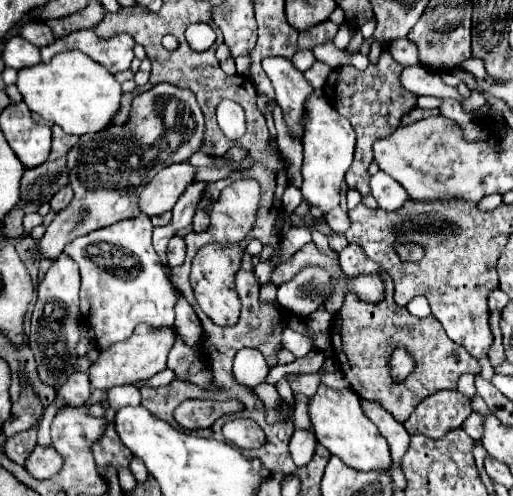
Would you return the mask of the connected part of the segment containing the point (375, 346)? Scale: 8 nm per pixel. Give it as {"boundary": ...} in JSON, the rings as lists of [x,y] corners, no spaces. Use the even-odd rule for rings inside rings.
{"boundary":[[[349,244],[339,254],[339,258],[341,258],[341,268],[349,278],[355,278],[359,274],[379,272],[385,280],[385,300],[383,302],[369,304],[369,302],[359,300],[355,294],[347,294],[343,308],[337,316],[339,322],[331,324],[331,344],[335,350],[335,358],[341,366],[341,372],[349,378],[349,382],[353,384],[353,390],[361,398],[379,404],[397,422],[403,424],[407,420],[407,416],[411,416],[411,412],[427,396],[431,396],[439,390],[457,390],[457,380],[461,374],[465,374],[465,372],[479,374],[481,372],[479,362],[463,346],[449,340],[449,336],[445,334],[443,326],[439,324],[439,320],[435,316],[417,318],[417,316],[411,316],[407,312],[407,308],[401,308],[395,304],[391,278],[387,276],[387,272],[383,272],[379,268],[379,264],[375,264],[371,258],[367,258],[363,248],[357,248],[357,244]],[[395,344],[407,348],[417,362],[413,374],[401,384],[391,382],[389,368],[387,368],[387,358],[391,354],[391,348],[395,348]]]}

